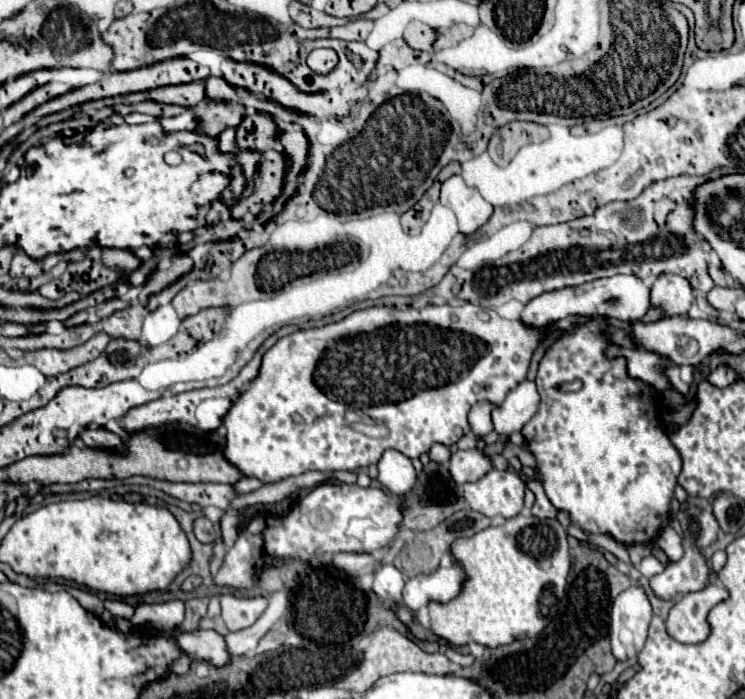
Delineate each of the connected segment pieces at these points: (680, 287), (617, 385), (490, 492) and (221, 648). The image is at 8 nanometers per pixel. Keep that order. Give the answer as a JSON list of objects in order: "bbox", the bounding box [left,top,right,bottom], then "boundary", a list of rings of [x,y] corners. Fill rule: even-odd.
[{"bbox":[651,274,695,316],"boundary":[[[661,274],[651,286],[651,306],[667,316],[685,316],[695,300],[691,284],[675,274]]]},{"bbox":[523,318,681,544],"boundary":[[[595,318],[587,324],[581,324],[573,330],[567,330],[567,334],[557,340],[547,354],[543,356],[541,364],[539,364],[539,372],[537,372],[537,390],[541,394],[541,404],[539,404],[539,412],[529,420],[529,424],[523,426],[523,436],[525,436],[525,444],[531,450],[531,454],[537,460],[537,468],[541,472],[541,480],[543,480],[543,488],[547,498],[551,500],[551,504],[557,510],[567,510],[571,514],[571,520],[585,532],[599,532],[599,534],[609,534],[613,536],[617,542],[621,544],[649,544],[657,540],[659,530],[669,522],[669,504],[673,498],[673,488],[677,484],[677,474],[681,472],[681,456],[677,452],[677,448],[671,444],[671,440],[667,438],[667,434],[661,430],[659,426],[659,406],[661,406],[661,398],[657,394],[657,390],[653,390],[653,386],[641,382],[641,380],[633,380],[627,376],[625,370],[625,358],[607,358],[605,356],[605,348],[611,344],[611,340],[607,338],[607,334],[603,332],[605,324],[601,318]],[[571,380],[581,380],[583,388],[575,394],[563,394],[561,390],[557,390],[559,384],[563,382],[571,382]]]},{"bbox":[465,470,527,518],"boundary":[[[491,470],[477,482],[465,484],[465,500],[469,506],[489,518],[501,514],[513,518],[523,510],[527,484],[515,472]]]},{"bbox":[173,630,231,666],"boundary":[[[181,630],[173,634],[173,640],[191,660],[207,660],[213,666],[225,666],[231,660],[223,636],[215,630]]]}]

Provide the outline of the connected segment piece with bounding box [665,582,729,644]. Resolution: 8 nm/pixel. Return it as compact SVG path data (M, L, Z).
M713 582L705 586L705 590L681 596L667 614L667 634L685 644L703 642L709 636L707 614L715 604L723 602L725 598L729 598L729 592Z

